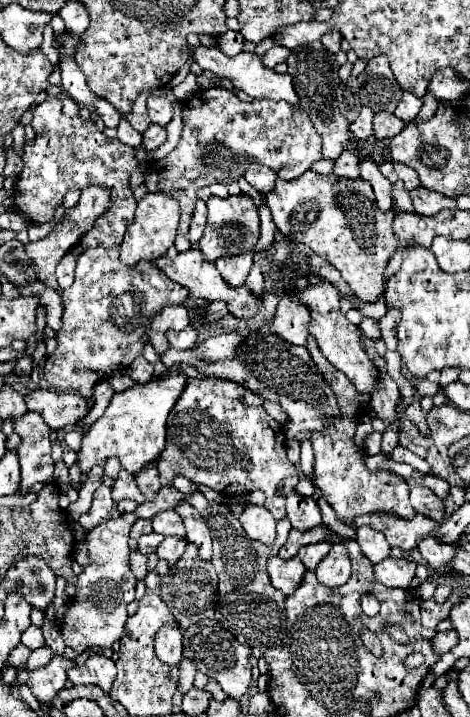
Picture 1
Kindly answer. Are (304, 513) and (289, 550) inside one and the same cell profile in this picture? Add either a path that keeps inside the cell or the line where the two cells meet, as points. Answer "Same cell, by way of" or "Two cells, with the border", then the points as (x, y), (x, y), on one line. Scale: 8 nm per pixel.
Two cells, with the border (293, 528), (296, 528), (300, 531), (307, 531), (314, 530), (318, 527), (323, 526)

